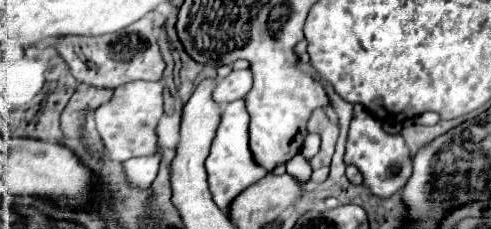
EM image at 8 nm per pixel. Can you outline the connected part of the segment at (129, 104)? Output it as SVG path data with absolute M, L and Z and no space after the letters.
M135 80L119 86L109 102L95 110L97 134L105 144L105 152L115 162L125 162L135 156L153 156L159 152L157 124L163 116L163 84Z

